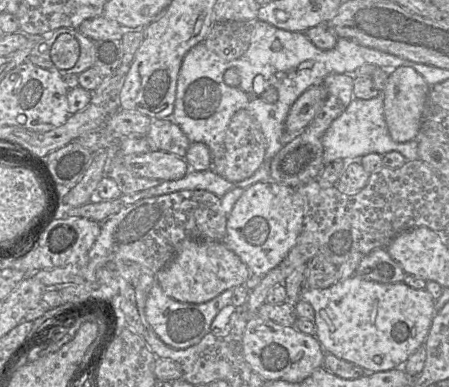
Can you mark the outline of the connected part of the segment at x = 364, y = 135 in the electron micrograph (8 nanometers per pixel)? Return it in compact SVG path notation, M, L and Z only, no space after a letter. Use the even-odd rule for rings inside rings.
M383 93L379 96L363 100L353 97L346 110L337 117L322 137L325 164L345 158L363 157L376 153L381 156L389 152L399 152L407 161L419 159L417 139L397 143L391 138L384 118Z

